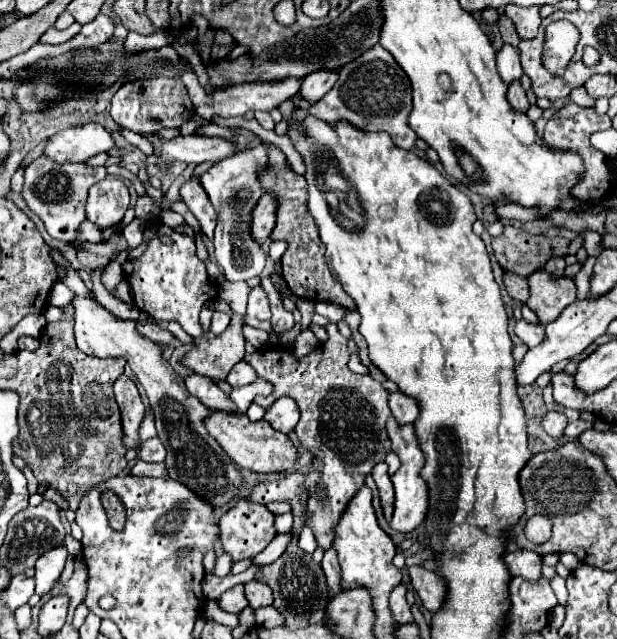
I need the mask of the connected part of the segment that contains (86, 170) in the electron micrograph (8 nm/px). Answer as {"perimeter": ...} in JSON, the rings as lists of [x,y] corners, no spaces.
{"perimeter":[[[40,155],[26,167],[26,181],[24,181],[24,199],[28,207],[44,221],[48,233],[62,241],[62,239],[76,239],[80,225],[86,221],[84,207],[90,185],[102,181],[106,177],[106,167],[90,167],[84,163],[52,163],[46,155]]]}

